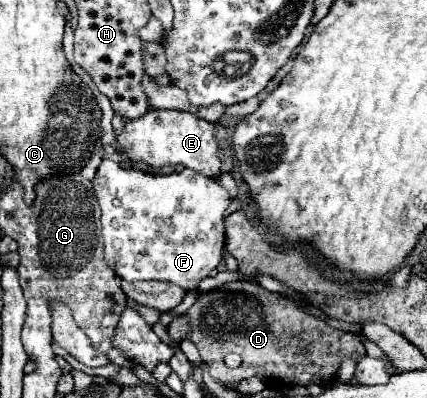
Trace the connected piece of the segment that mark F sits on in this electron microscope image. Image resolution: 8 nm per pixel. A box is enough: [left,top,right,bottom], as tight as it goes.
[93,159,231,291]

